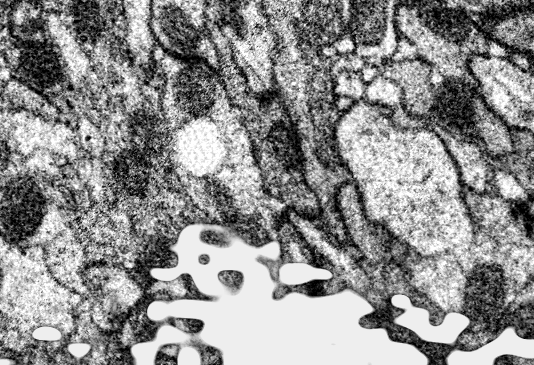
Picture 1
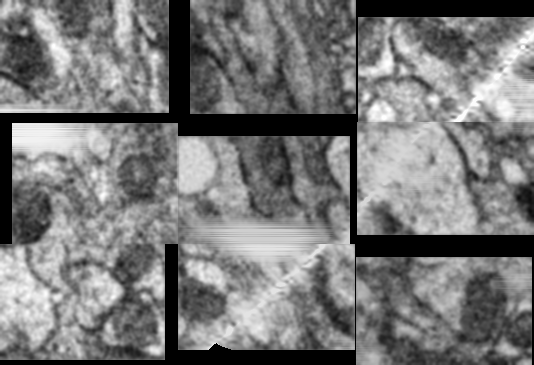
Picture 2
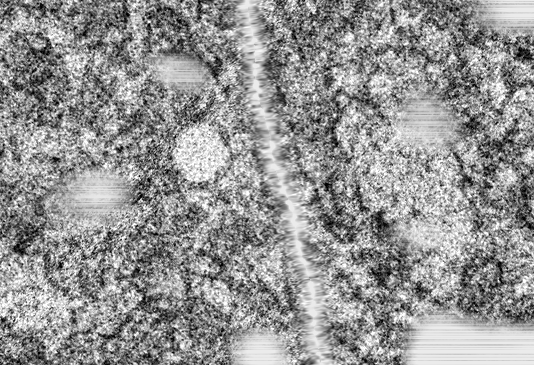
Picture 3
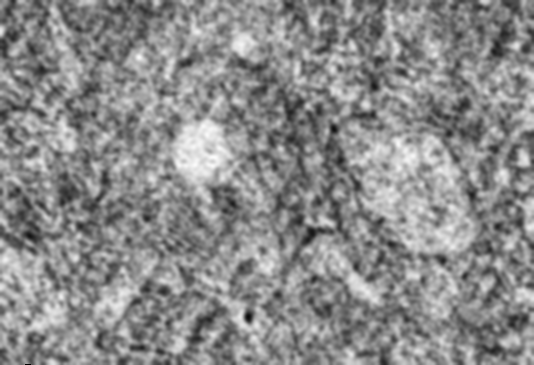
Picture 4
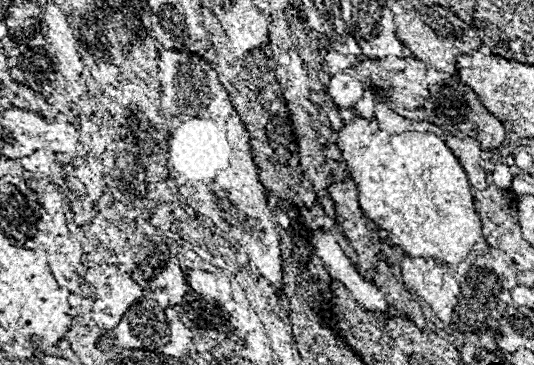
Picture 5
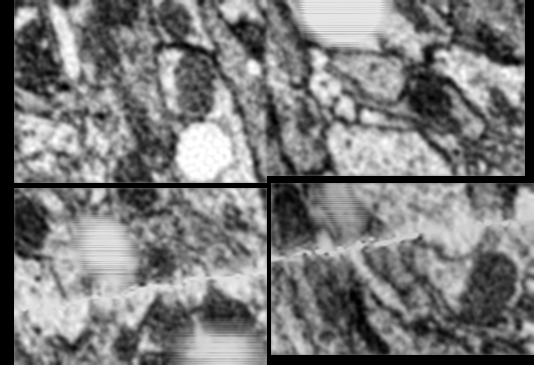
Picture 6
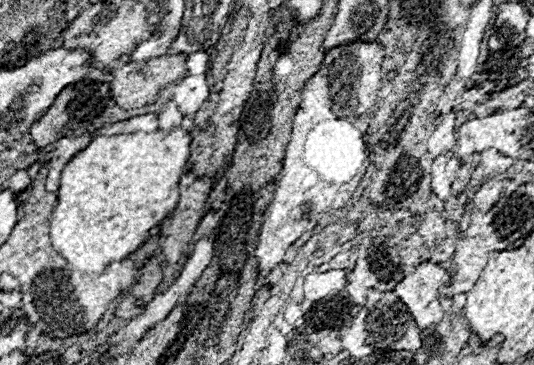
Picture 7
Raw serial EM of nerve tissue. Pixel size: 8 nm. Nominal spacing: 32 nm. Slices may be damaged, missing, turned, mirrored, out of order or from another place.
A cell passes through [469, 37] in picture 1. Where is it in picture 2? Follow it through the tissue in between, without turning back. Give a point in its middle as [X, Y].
[440, 59]

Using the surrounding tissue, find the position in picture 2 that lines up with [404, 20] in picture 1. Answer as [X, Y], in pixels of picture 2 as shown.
[402, 41]

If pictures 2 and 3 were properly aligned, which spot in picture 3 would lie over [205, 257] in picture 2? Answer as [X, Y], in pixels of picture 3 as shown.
[211, 275]

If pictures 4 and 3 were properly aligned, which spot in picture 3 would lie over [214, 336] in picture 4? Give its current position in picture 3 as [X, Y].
[215, 343]

